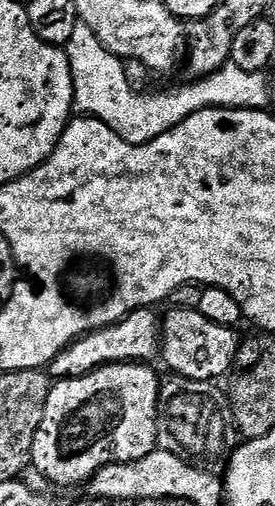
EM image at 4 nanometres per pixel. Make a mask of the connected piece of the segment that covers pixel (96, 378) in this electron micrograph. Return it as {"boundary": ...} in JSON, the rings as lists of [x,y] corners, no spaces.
{"boundary":[[[148,362],[139,363],[109,363],[106,367],[96,367],[94,371],[88,371],[86,375],[75,377],[74,379],[58,379],[49,388],[49,396],[47,397],[47,405],[43,409],[43,421],[39,425],[39,429],[35,433],[35,441],[33,442],[33,458],[32,466],[37,467],[37,471],[41,475],[46,475],[53,483],[58,483],[61,487],[73,487],[76,483],[85,485],[89,482],[97,471],[103,469],[104,466],[112,463],[134,462],[136,459],[145,458],[152,451],[158,450],[159,443],[159,404],[161,401],[162,380],[157,380],[155,372],[149,368]]]}

